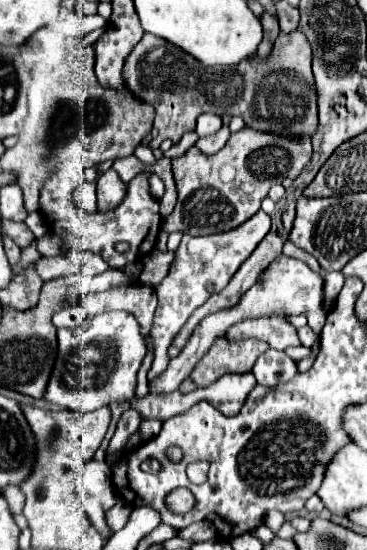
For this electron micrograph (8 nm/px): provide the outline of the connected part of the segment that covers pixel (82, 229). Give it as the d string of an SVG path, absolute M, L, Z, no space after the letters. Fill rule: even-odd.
M58 168L46 180L46 184L42 188L40 212L44 214L50 230L58 232L66 240L68 248L82 248L82 250L90 250L94 254L100 254L110 268L124 268L124 266L140 260L142 256L150 254L154 250L156 236L158 236L160 224L162 224L158 200L150 194L148 176L136 176L128 182L128 194L120 206L116 206L114 210L110 210L106 214L88 216L88 214L82 214L76 210L74 200L60 200L60 168ZM116 242L128 242L130 250L126 254L118 254L114 250Z

